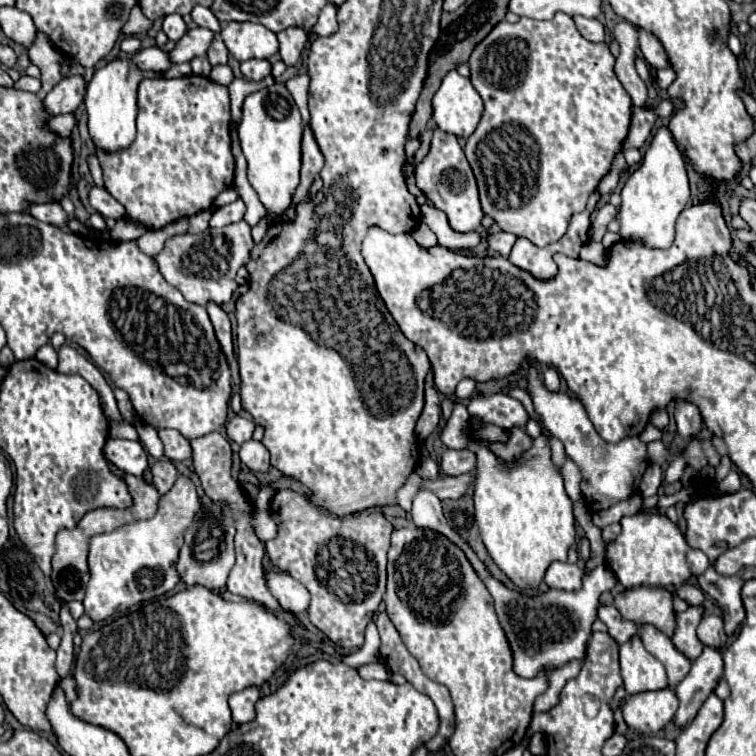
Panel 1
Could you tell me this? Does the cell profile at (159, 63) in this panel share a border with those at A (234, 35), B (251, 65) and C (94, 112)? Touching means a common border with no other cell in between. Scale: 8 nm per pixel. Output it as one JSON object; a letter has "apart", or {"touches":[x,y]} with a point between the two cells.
{"A":"apart","B":"apart","C":{"touches":[147,69]}}

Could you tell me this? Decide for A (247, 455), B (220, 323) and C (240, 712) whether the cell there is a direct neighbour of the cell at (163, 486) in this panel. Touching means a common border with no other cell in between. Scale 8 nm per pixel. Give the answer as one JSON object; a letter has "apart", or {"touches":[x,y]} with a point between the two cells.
{"A":"apart","B":"apart","C":"apart"}

